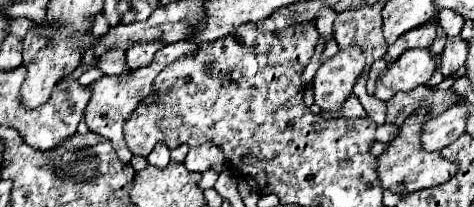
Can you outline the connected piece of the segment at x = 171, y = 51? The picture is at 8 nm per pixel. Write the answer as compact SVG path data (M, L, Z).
M182 39L182 41L176 41L176 43L168 43L168 45L164 45L156 53L154 61L148 67L136 69L136 71L132 71L130 75L124 75L124 77L116 77L116 75L114 77L108 77L108 75L104 75L96 83L92 83L92 99L88 101L88 107L84 111L84 119L88 123L88 129L94 131L94 133L98 133L98 135L102 135L102 137L106 137L114 145L114 149L116 149L116 153L118 153L118 157L122 161L130 161L132 153L130 153L130 149L126 147L126 141L124 141L124 131L122 131L124 129L124 123L128 121L128 117L132 115L132 111L148 95L154 93L154 81L156 81L158 73L164 67L168 67L172 61L196 53L196 49L198 49L198 43L194 39Z

